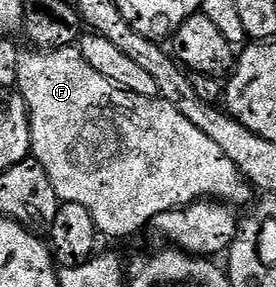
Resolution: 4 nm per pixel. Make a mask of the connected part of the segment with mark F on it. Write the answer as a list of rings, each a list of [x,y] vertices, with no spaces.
[[[80,47],[54,52],[22,51],[16,91],[27,102],[31,114],[32,159],[47,170],[47,178],[51,178],[51,186],[55,186],[55,194],[62,202],[79,202],[79,206],[90,212],[102,237],[129,236],[144,224],[152,225],[165,212],[186,208],[206,198],[216,198],[230,206],[254,199],[254,189],[235,162],[203,130],[191,126],[166,100],[143,98],[107,82],[83,58]]]

